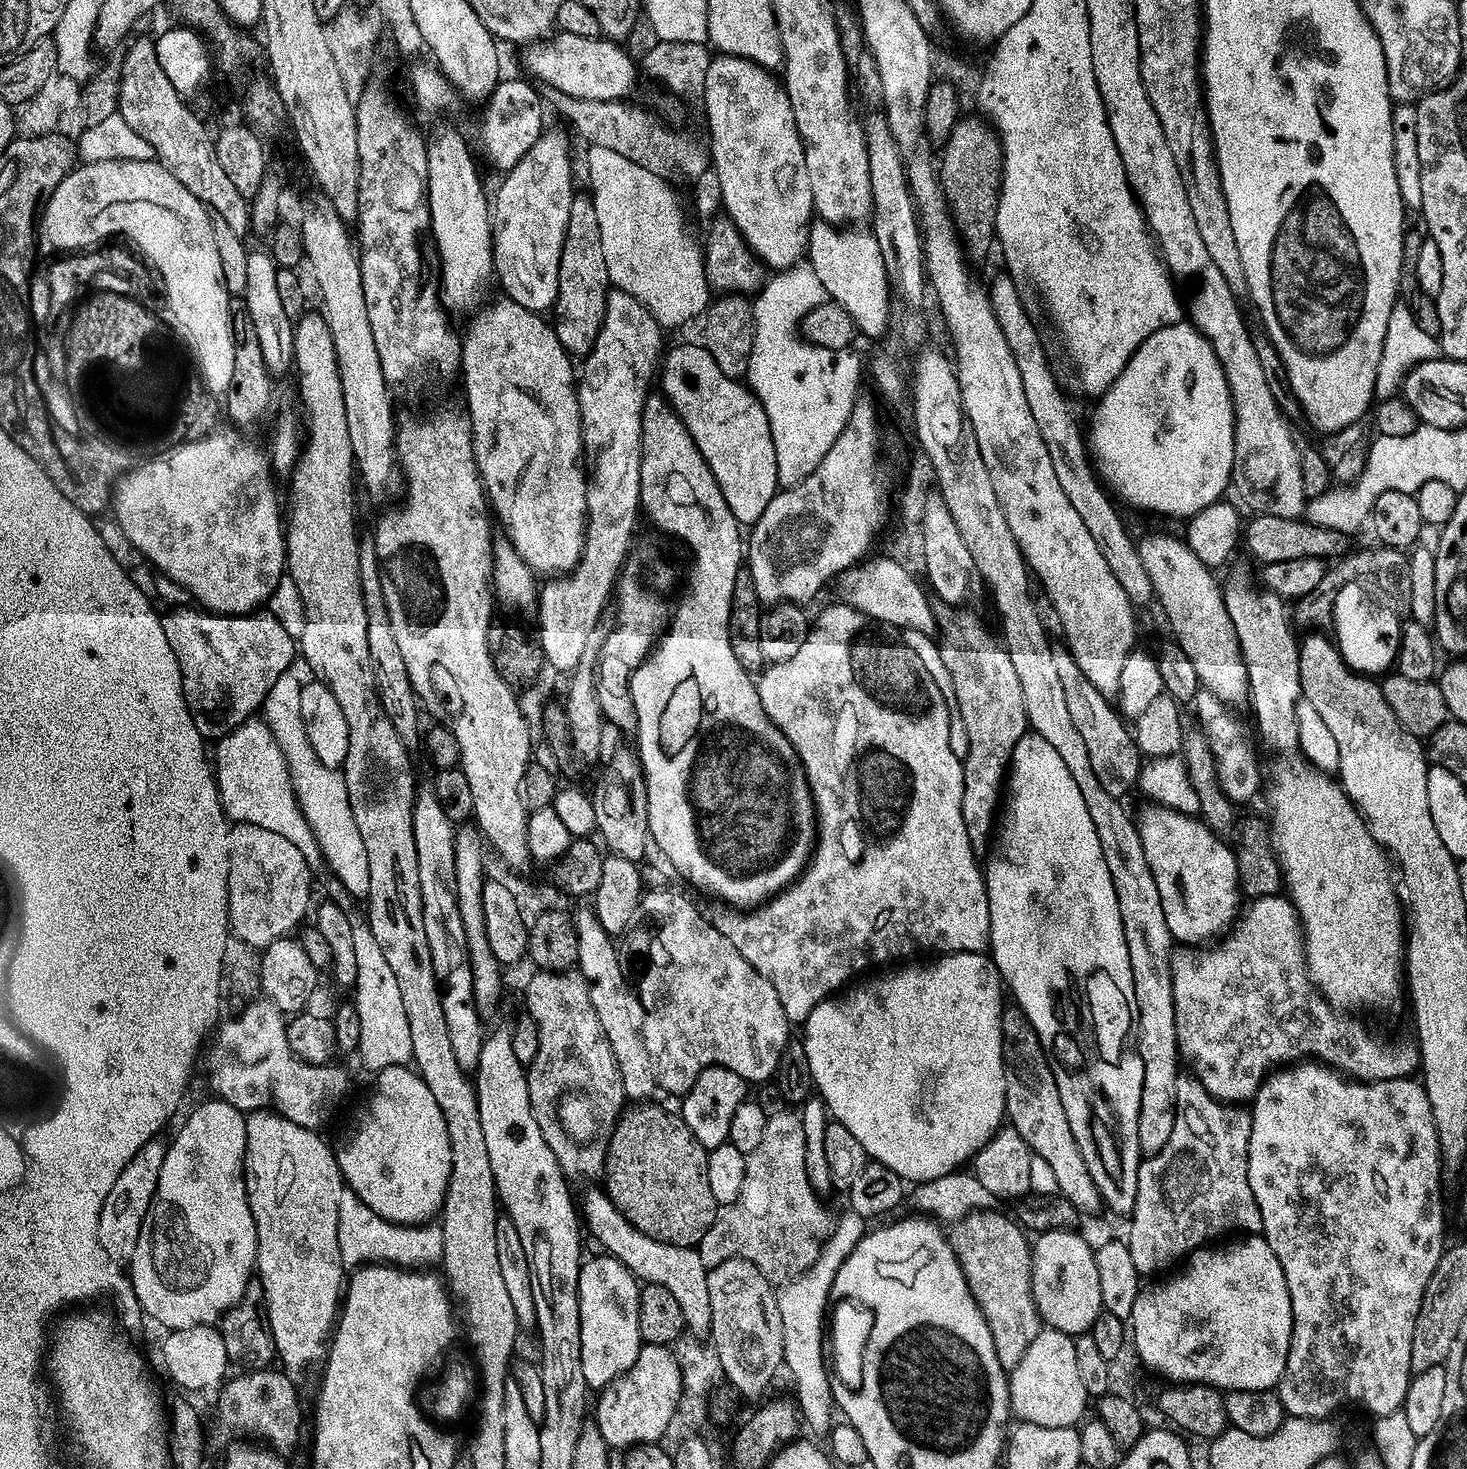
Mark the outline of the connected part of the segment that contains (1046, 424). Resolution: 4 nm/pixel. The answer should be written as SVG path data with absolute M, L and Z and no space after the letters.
M1005 273L996 275L992 284L989 283L991 308L1006 337L1007 345L1010 346L1015 365L1018 366L1026 402L1029 403L1034 422L1037 423L1039 434L1042 435L1046 450L1049 451L1054 474L1057 475L1057 481L1061 484L1061 489L1065 491L1070 506L1073 506L1074 510L1081 515L1086 530L1093 535L1094 542L1098 543L1099 552L1106 559L1106 564L1110 566L1119 585L1126 591L1128 600L1131 601L1133 607L1140 608L1155 599L1153 584L1150 582L1146 568L1141 564L1140 551L1135 541L1132 542L1129 534L1124 530L1124 524L1108 498L1109 493L1094 473L1085 437L1083 440L1071 412L1068 411L1066 400L1046 360L1038 332L1029 314L1026 313L1020 292L1010 276L1012 274Z

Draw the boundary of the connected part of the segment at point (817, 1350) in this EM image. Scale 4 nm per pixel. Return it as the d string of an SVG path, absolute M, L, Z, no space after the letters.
M851 1210L844 1212L841 1218L839 1216L835 1221L832 1235L825 1240L820 1257L816 1259L814 1266L807 1268L797 1280L789 1280L783 1285L776 1298L778 1314L782 1316L783 1367L786 1372L788 1368L793 1382L796 1383L794 1400L798 1405L803 1427L809 1428L813 1432L813 1437L827 1437L834 1427L834 1380L830 1375L829 1361L826 1359L826 1313L830 1308L828 1295L838 1270L844 1264L844 1259L852 1253L854 1246L864 1237L866 1231L865 1217Z

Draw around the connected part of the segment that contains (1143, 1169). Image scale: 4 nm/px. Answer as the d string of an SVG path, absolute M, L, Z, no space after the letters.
M1194 1078L1176 1081L1176 1117L1170 1138L1157 1153L1141 1159L1138 1170L1138 1190L1130 1213L1126 1243L1130 1258L1141 1277L1160 1272L1175 1260L1183 1261L1197 1248L1207 1245L1223 1232L1256 1234L1262 1229L1258 1202L1250 1190L1248 1177L1248 1143L1252 1118L1249 1109L1232 1102L1215 1100Z

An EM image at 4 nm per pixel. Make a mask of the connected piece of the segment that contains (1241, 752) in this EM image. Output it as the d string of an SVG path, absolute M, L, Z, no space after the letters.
M1201 690L1196 694L1194 711L1200 719L1199 731L1208 743L1216 767L1216 780L1233 805L1240 806L1259 790L1260 770L1256 766L1256 752L1252 749L1252 740L1248 737L1243 722L1228 708L1231 707L1225 701L1218 699L1213 692Z

